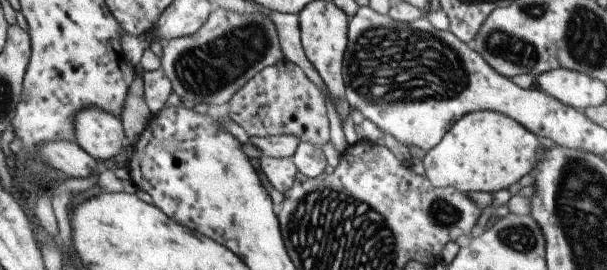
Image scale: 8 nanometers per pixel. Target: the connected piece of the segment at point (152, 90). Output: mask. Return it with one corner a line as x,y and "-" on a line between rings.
161,69
138,72
142,81
142,92
149,111
154,115
161,110
167,96
172,92
170,79

